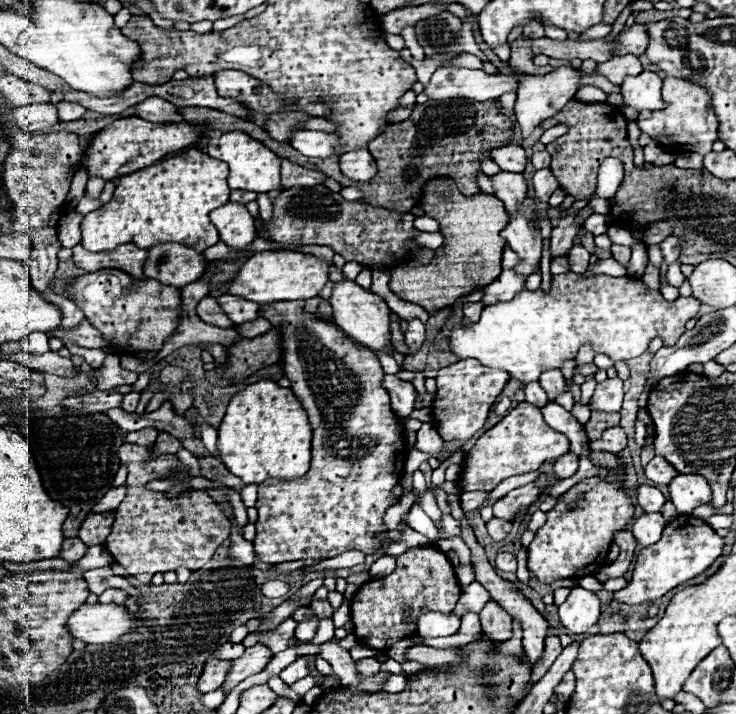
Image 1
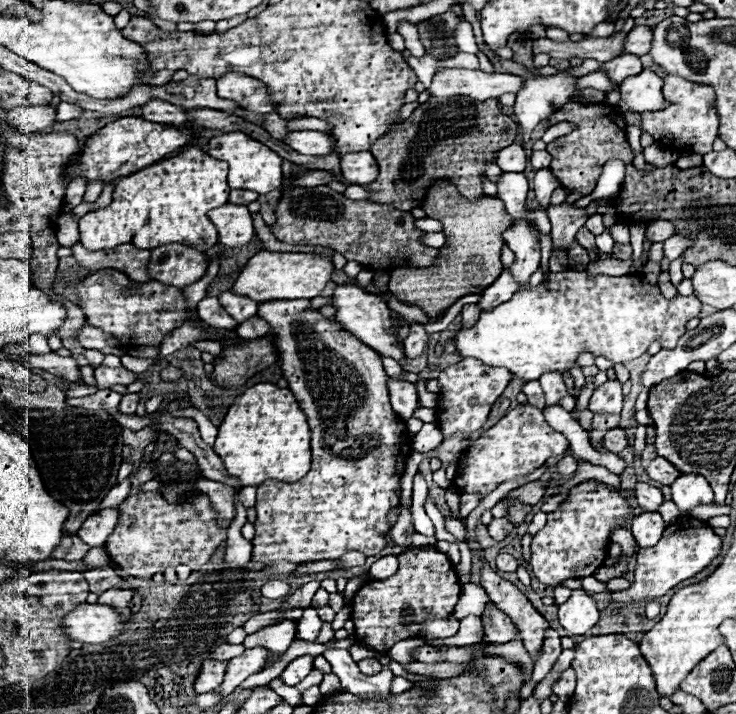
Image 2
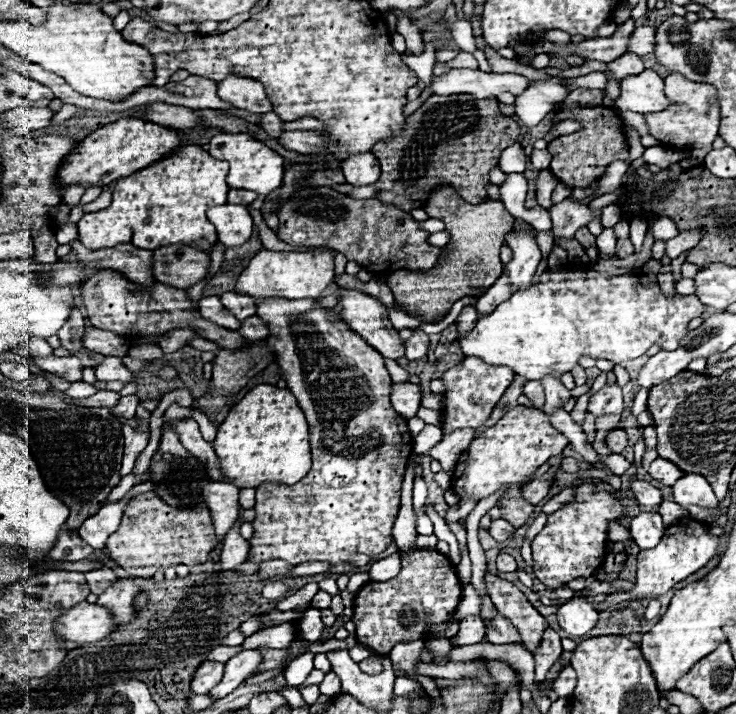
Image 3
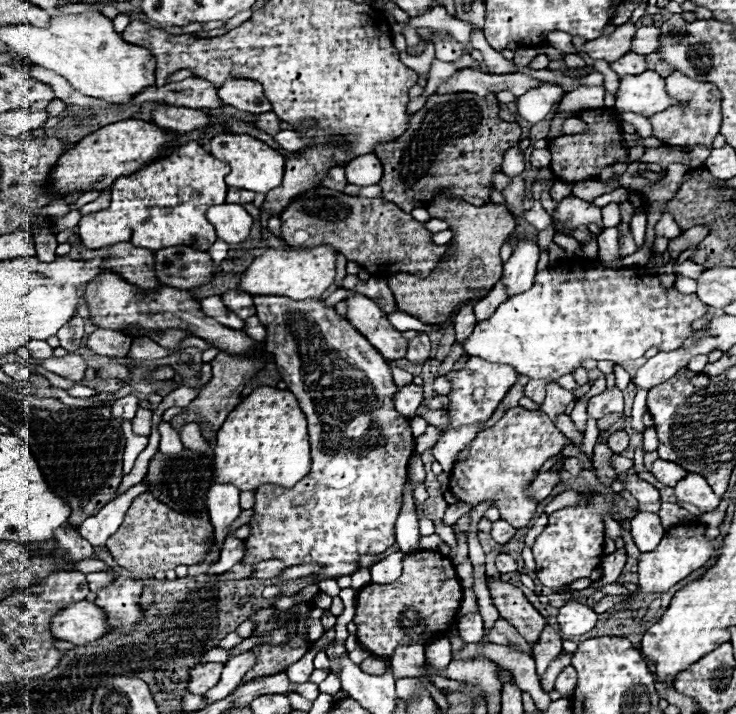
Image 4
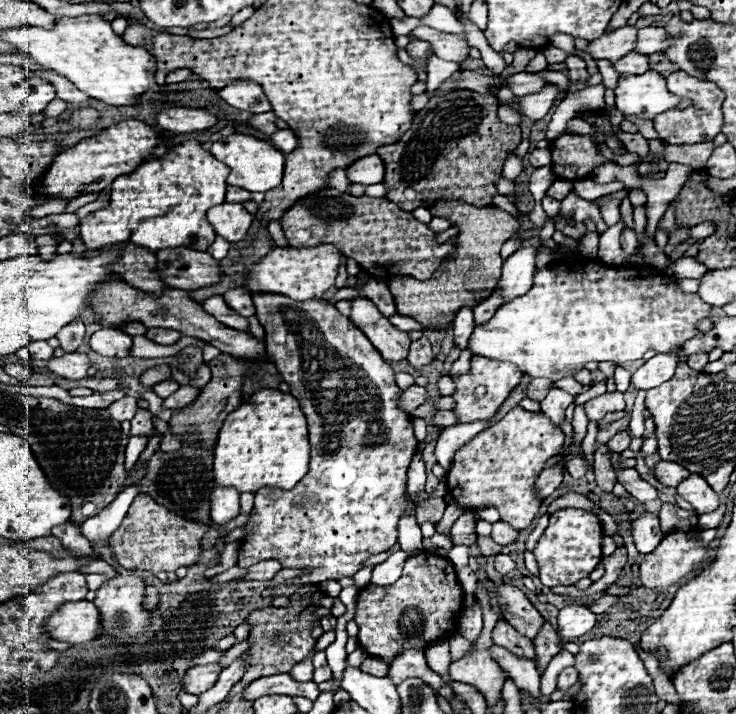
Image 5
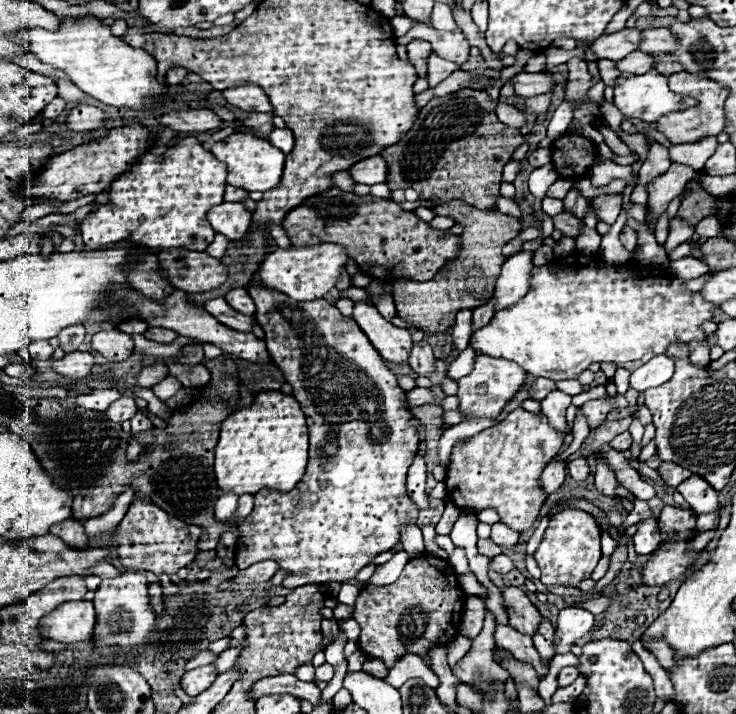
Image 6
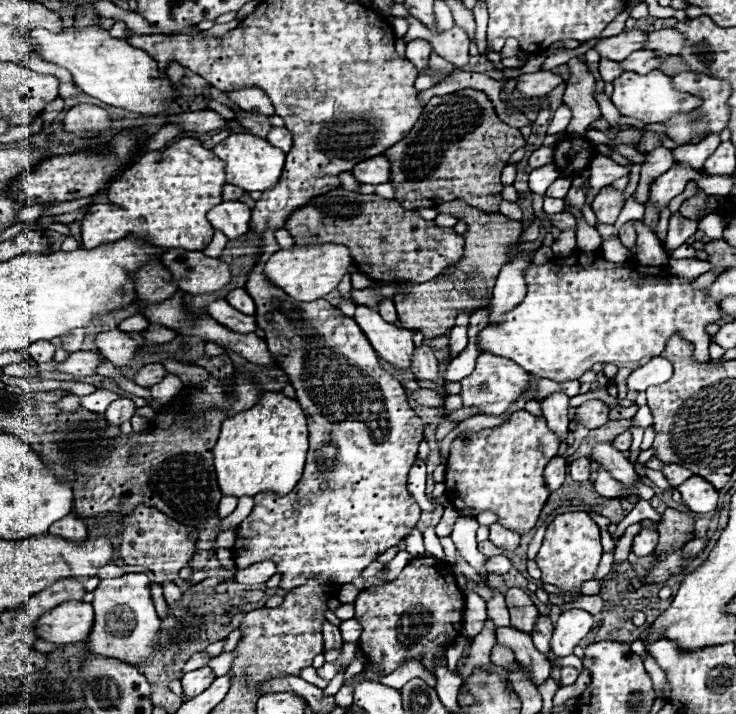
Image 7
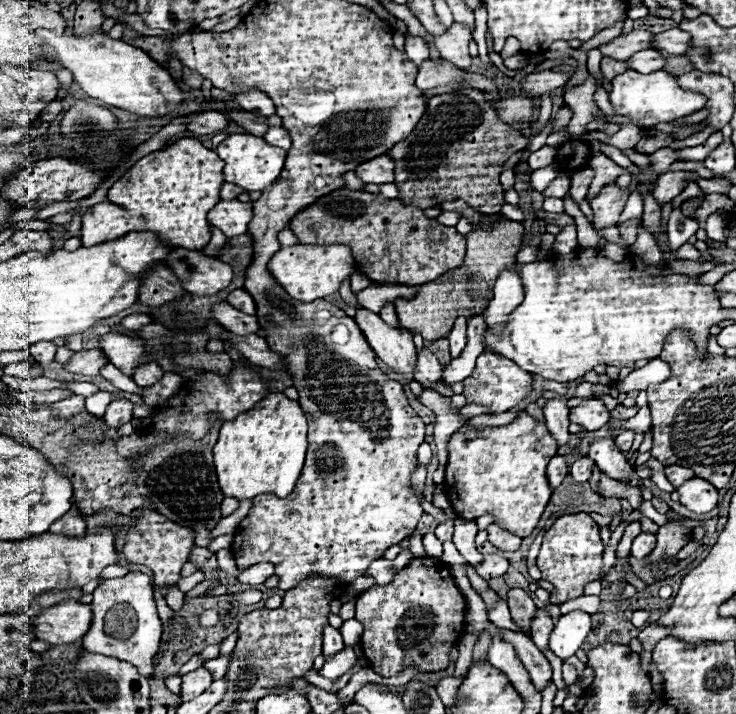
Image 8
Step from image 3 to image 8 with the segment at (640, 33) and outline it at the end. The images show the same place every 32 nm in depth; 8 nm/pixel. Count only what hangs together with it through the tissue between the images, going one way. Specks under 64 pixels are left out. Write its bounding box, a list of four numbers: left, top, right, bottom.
[652,28,690,56]

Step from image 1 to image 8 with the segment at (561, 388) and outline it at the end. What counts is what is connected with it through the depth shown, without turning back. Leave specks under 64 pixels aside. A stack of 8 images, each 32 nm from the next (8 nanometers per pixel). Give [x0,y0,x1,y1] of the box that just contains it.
[544,398,570,446]

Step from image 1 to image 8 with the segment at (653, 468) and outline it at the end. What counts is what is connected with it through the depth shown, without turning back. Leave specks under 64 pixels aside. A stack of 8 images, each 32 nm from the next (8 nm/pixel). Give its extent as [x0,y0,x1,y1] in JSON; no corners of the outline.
[664,464,694,488]

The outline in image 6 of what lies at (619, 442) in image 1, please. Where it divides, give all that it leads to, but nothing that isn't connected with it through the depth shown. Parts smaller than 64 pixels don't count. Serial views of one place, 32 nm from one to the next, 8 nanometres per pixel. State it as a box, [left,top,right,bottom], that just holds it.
[610,432,632,452]

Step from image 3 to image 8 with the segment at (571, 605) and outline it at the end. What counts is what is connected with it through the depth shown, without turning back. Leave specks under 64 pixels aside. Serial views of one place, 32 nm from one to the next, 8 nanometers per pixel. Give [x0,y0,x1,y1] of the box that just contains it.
[548,612,590,660]

